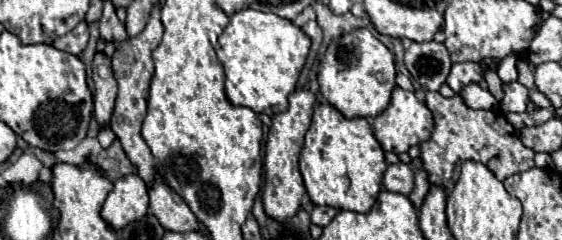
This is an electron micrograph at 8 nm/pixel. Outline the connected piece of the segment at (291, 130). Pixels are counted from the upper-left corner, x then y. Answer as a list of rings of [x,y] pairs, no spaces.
[[[296,90],[290,94],[290,106],[286,112],[280,112],[272,118],[272,128],[268,132],[264,154],[264,190],[262,202],[268,218],[276,218],[276,222],[284,222],[284,218],[292,218],[296,210],[300,210],[300,202],[306,194],[300,170],[298,170],[298,154],[304,142],[304,134],[310,126],[314,108],[314,94],[310,90]]]

